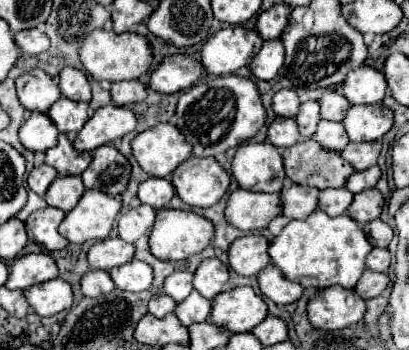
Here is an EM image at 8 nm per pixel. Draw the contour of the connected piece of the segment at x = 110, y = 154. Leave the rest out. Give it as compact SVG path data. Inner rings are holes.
M103 145L93 153L93 163L83 171L81 179L87 189L97 189L107 195L121 195L131 177L129 159L113 145Z

